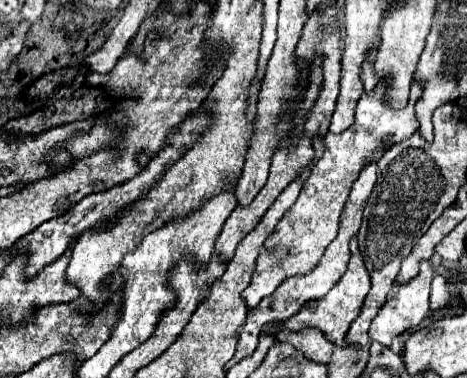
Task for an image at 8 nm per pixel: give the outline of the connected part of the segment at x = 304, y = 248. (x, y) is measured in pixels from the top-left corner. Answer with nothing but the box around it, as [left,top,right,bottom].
[242,81,422,309]

